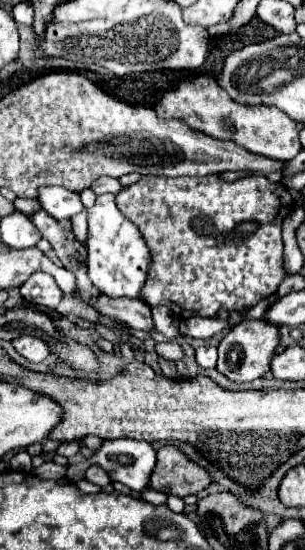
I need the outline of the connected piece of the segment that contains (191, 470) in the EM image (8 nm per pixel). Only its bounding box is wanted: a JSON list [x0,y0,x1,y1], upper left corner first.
[151,445,213,497]

